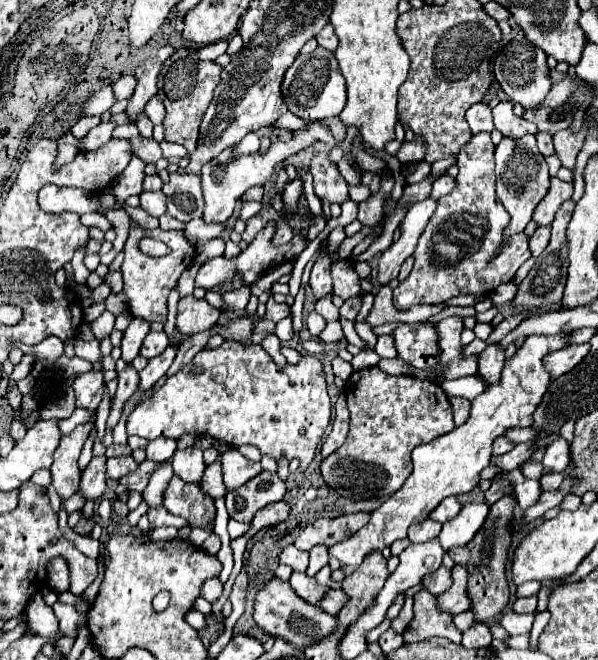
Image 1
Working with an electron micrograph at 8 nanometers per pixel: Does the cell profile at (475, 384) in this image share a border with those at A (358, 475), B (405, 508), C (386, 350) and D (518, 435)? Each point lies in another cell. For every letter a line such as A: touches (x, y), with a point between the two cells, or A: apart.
A: touches (444, 390)
B: touches (478, 395)
C: apart
D: apart

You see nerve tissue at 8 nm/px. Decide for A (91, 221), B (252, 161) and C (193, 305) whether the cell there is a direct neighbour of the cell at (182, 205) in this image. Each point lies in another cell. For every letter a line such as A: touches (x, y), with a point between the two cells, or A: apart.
A: apart
B: touches (202, 195)
C: apart

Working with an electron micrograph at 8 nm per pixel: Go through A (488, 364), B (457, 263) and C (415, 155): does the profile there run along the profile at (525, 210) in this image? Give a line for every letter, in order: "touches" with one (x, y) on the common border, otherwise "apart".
A: apart
B: touches (501, 201)
C: apart

